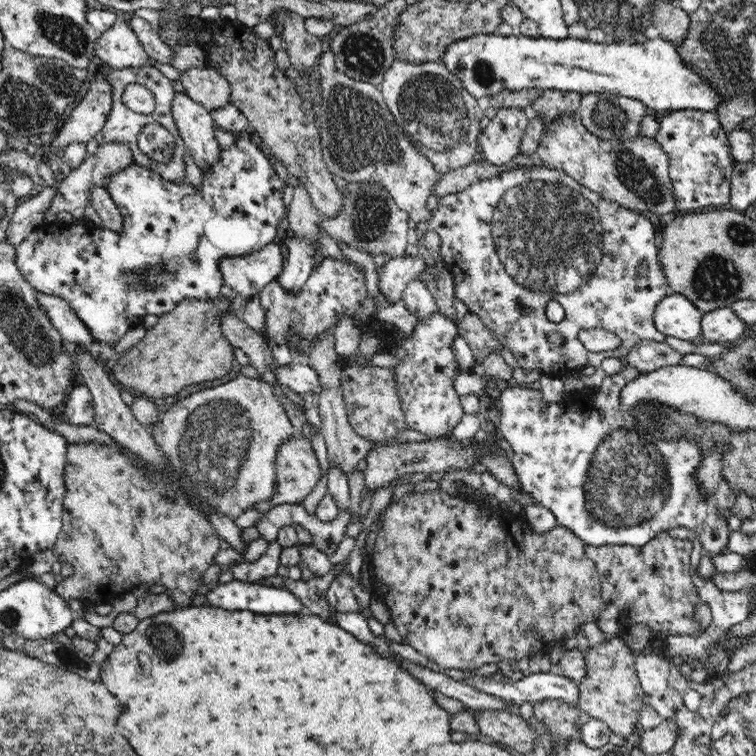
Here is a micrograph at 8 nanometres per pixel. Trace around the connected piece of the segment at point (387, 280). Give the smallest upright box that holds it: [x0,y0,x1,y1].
[378,254,426,305]

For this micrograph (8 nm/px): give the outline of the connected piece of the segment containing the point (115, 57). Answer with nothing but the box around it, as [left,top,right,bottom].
[94,14,182,84]

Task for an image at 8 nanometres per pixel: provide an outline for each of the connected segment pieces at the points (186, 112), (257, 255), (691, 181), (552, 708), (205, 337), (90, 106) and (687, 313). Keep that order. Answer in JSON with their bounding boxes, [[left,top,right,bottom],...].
[[172,87,223,172],[219,242,284,298],[655,109,735,213],[533,699,591,742],[113,296,234,399],[50,77,112,152],[654,293,702,344]]

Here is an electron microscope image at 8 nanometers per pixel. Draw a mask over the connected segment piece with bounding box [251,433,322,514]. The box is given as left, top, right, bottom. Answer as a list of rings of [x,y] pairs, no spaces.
[[[297,434],[294,438],[288,438],[286,442],[280,444],[280,450],[276,454],[276,476],[277,489],[271,496],[270,500],[264,502],[256,502],[252,506],[252,510],[256,510],[261,514],[268,512],[275,505],[281,504],[302,504],[306,496],[310,496],[310,492],[316,488],[316,484],[322,480],[322,468],[320,462],[312,449],[310,439],[303,434]]]

